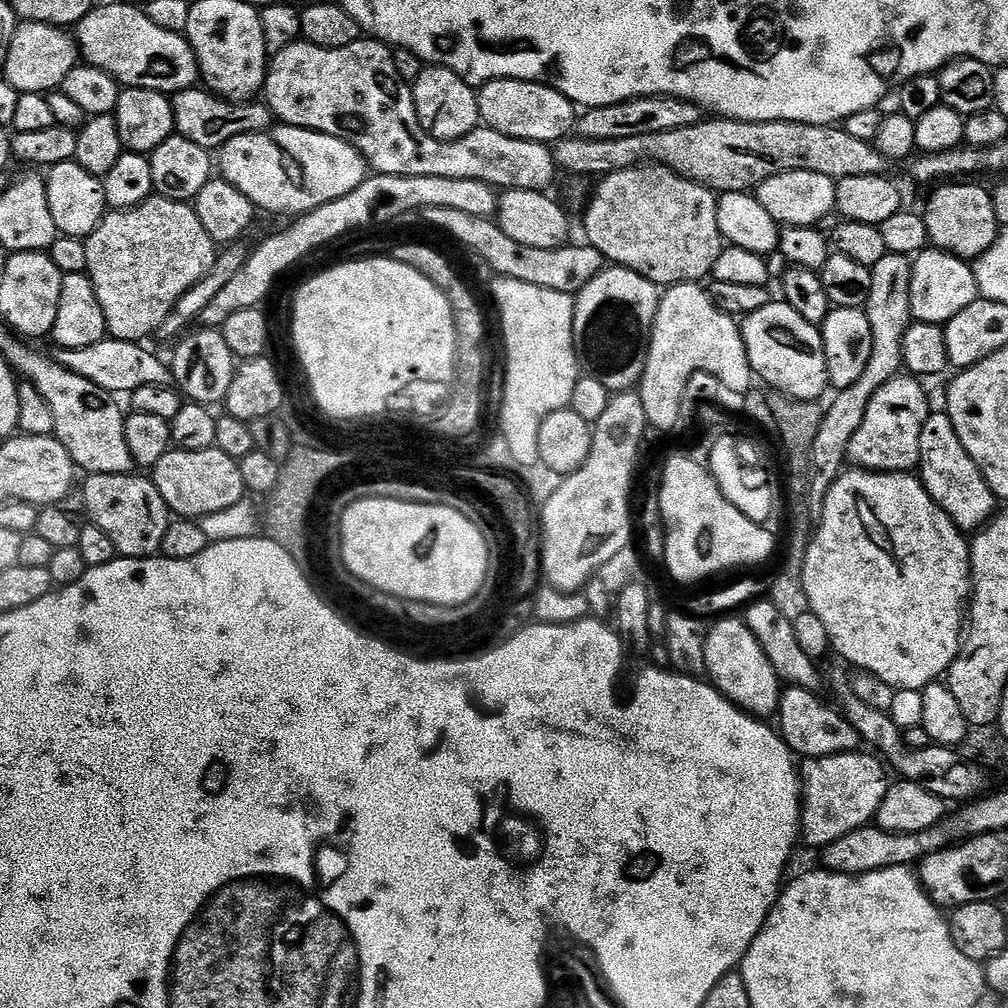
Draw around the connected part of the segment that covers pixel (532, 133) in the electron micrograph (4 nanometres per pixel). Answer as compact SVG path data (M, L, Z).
M506 79L487 80L479 85L480 118L483 127L498 130L510 138L533 140L546 145L567 137L577 123L577 109L572 101L564 97L551 83L540 83L544 82Z

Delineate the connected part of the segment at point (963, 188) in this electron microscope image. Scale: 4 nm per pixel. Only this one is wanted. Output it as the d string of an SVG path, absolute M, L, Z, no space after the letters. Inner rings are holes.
M948 182L939 185L923 213L931 245L967 260L976 260L985 254L995 243L1000 231L993 208L993 195L974 184L977 183Z

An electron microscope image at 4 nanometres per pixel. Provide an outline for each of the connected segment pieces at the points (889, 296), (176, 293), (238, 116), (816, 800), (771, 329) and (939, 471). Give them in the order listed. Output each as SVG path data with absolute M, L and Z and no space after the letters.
M887 255L872 267L872 285L870 298L866 305L866 313L873 332L873 354L866 364L862 376L848 389L835 393L832 405L829 403L824 410L822 426L818 426L818 438L814 438L812 451L812 467L814 473L812 486L817 493L827 492L836 477L840 475L846 464L848 447L858 434L858 426L866 418L866 406L870 406L870 398L886 382L901 375L905 367L903 356L903 338L910 324L913 323L912 307L910 306L910 286L912 285L912 260L907 256Z
M159 194L149 196L147 200L143 200L136 208L109 211L107 215L105 215L103 222L87 236L85 248L86 262L88 263L86 274L92 279L94 294L98 294L98 302L102 306L102 314L106 314L108 336L114 340L129 340L135 342L146 341L144 339L146 339L147 336L151 337L160 329L162 322L170 314L170 310L174 310L178 298L182 298L182 294L186 294L186 290L194 287L196 283L210 271L218 255L218 245L216 241L210 238L210 234L206 234L206 226L202 226L195 207L193 207L191 203L182 200L171 200Z
M193 86L175 93L171 100L172 120L176 123L175 131L179 135L190 138L190 142L198 142L209 150L218 150L226 142L230 142L230 138L238 138L242 134L267 132L274 124L271 108L267 103L260 101L259 104L259 99L256 98L233 102L225 100L224 97L216 95L211 90Z
M857 750L817 756L809 759L805 768L803 765L802 836L816 850L875 821L876 811L882 806L890 783L885 761L876 756L867 756L864 750Z
M771 302L757 312L745 315L742 320L744 345L752 363L752 371L769 385L769 389L784 392L795 400L820 400L824 391L829 391L830 383L827 372L827 358L824 353L824 342L821 329L815 324L806 322L798 310L794 310L787 302Z
M933 411L926 418L926 422L922 426L918 476L924 485L924 489L932 495L932 501L938 507L944 509L944 513L946 513L946 515L955 522L956 527L965 534L983 528L997 511L998 497L992 493L992 487L986 482L986 478L980 472L979 466L968 457L968 451L962 446L962 442L954 430L952 419L948 417L947 411Z

